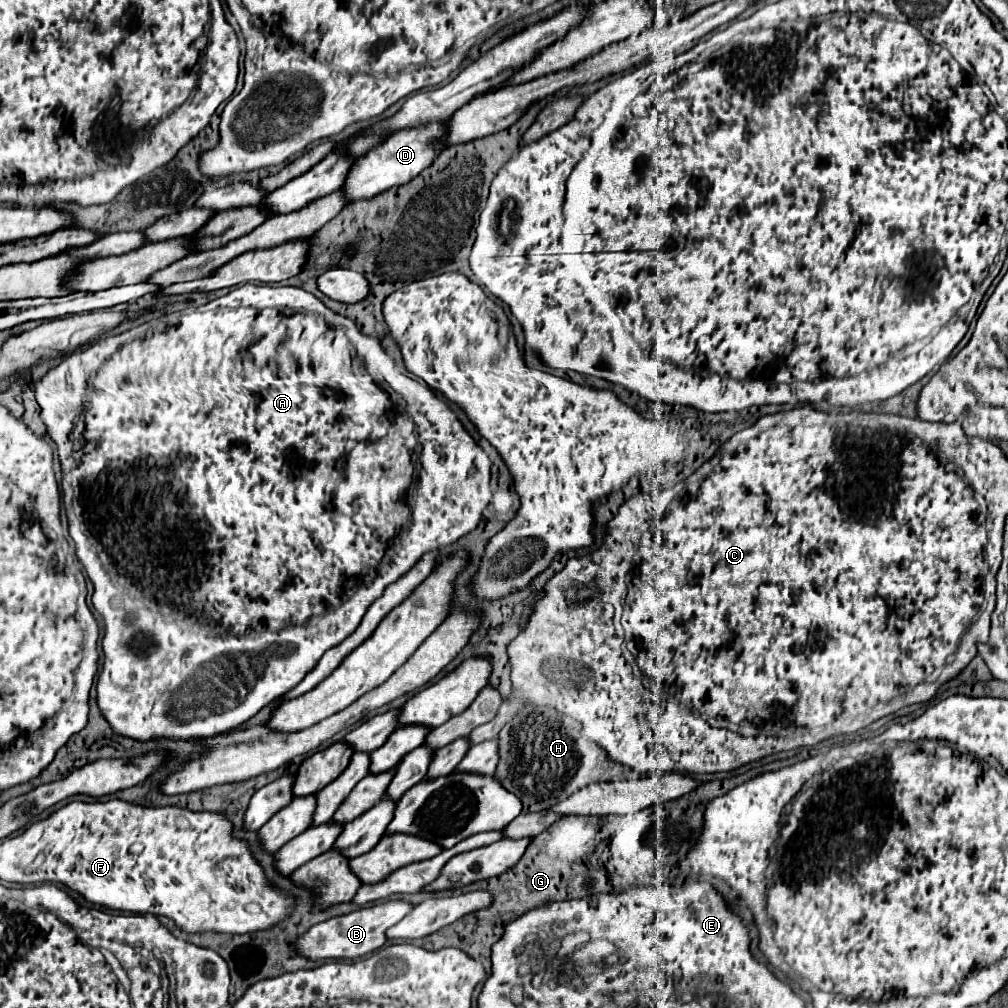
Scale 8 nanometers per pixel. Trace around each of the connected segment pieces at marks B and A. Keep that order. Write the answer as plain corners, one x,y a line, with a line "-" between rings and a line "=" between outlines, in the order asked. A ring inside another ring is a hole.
395,900
395,902
383,902
383,904
373,904
367,908
359,908
351,914
337,916
331,920
325,920
321,924
315,924
309,928
307,934
299,936
295,942
295,952
303,954
307,960
357,960
361,956
371,954
373,950
379,950
385,944
385,930
397,924
413,906
=
243,284
203,306
163,314
118,335
105,335
91,348
77,350
59,366
51,368
35,384
35,396
47,432
59,446
61,464
67,468
67,481
64,473
60,484
69,534
75,540
77,558
95,586
93,606
105,620
105,662
103,674
97,680
97,704
113,732
139,742
215,736
245,724
261,708
295,688
329,648
341,644
355,632
367,606
391,582
409,572
425,552
449,546
475,530
491,498
491,462
487,454
469,436
457,414
425,382
406,370
401,352
386,353
382,342
361,334
351,318
331,312
313,294
295,286
-
69,444
73,444
71,450
65,448

